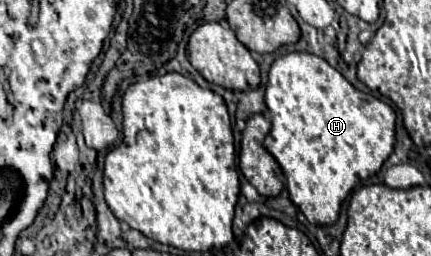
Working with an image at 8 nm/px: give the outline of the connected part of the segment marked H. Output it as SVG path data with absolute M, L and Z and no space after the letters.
M288 53L278 57L270 67L266 87L266 105L272 119L272 129L264 139L264 147L274 155L286 175L290 201L300 207L306 219L314 225L334 225L342 201L364 179L380 171L396 143L394 109L370 93L352 87L334 67L312 53Z

